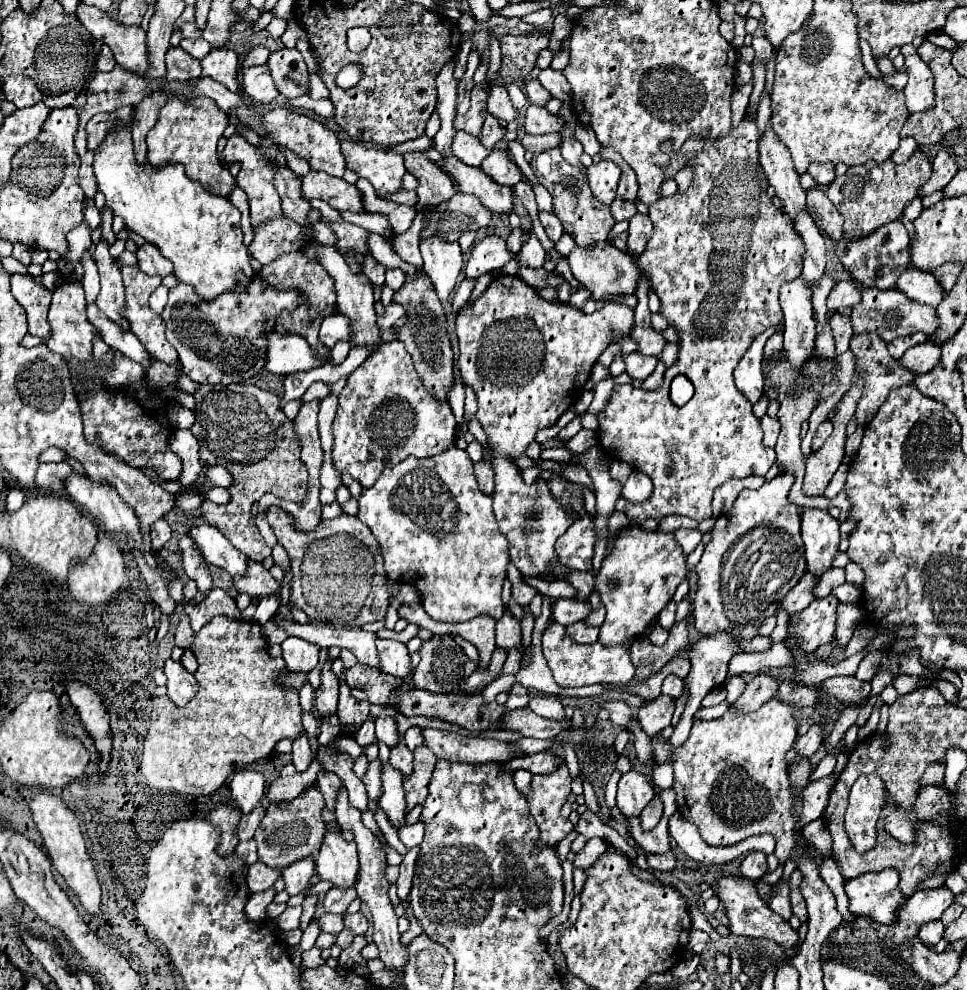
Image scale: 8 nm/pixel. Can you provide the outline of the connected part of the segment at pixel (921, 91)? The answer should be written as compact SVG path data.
M903 45L901 53L905 55L905 67L907 67L907 87L905 87L905 105L909 113L921 113L935 105L935 93L933 93L933 75L925 61L917 55L913 45Z

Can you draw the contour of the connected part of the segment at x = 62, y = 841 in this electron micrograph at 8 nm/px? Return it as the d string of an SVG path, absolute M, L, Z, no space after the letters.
M37 793L31 803L29 803L31 811L33 811L33 819L37 823L37 829L43 835L45 847L53 859L55 869L65 877L67 885L79 895L79 901L83 903L83 907L87 911L101 911L101 885L93 867L91 857L85 851L85 839L79 827L79 819L75 817L75 813L55 795L51 793Z

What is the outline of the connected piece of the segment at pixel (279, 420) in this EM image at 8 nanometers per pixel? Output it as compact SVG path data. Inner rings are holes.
M237 383L231 387L219 385L197 385L195 397L195 423L191 433L199 441L199 459L203 467L223 465L231 475L233 483L229 485L231 499L225 505L215 505L205 499L201 503L201 515L215 525L233 547L254 561L263 562L272 554L260 535L256 525L251 523L251 505L261 499L263 493L273 493L281 499L295 503L305 501L307 497L307 467L299 459L299 443L295 441L293 421L281 411L281 395L265 391L257 385Z

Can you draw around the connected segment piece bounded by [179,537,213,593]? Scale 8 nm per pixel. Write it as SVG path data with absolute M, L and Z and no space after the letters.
M183 537L179 541L179 549L183 553L183 567L185 567L185 573L189 575L189 579L193 579L197 583L201 593L209 591L213 579L211 579L211 573L209 573L205 561L199 557L199 549L195 549L195 543L189 537Z

